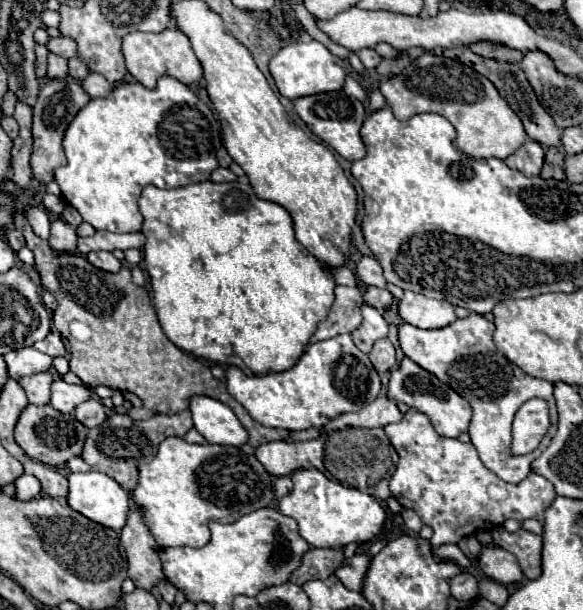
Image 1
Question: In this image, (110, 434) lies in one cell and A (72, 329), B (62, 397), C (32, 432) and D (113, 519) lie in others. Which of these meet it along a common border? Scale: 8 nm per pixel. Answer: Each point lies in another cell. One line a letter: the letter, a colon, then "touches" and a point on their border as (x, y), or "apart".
A: touches (166, 414)
B: apart
C: touches (83, 442)
D: touches (111, 478)

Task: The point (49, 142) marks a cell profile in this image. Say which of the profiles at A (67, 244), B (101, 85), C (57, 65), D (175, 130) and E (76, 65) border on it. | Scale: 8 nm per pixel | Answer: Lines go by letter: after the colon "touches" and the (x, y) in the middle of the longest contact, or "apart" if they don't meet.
A: apart
B: touches (84, 91)
C: touches (57, 78)
D: touches (62, 139)
E: touches (74, 78)

